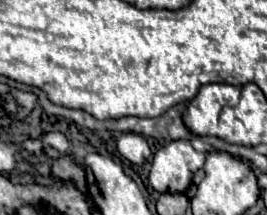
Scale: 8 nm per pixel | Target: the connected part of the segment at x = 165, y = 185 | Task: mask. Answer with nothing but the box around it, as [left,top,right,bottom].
[149,140,206,192]

